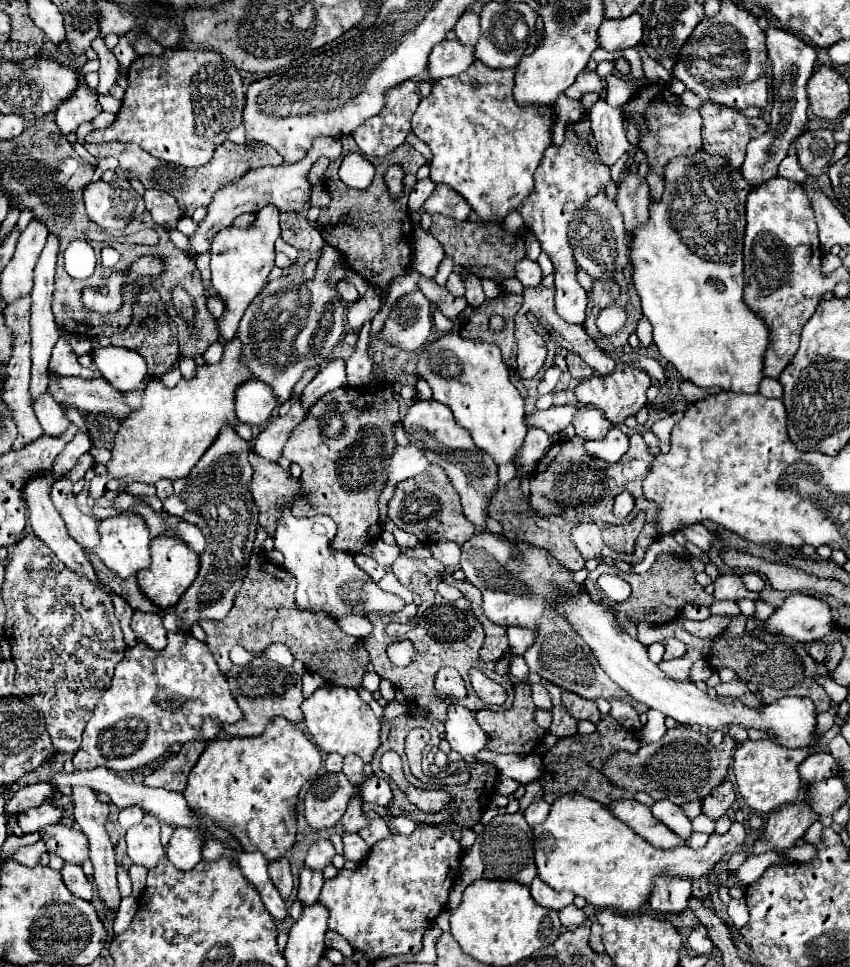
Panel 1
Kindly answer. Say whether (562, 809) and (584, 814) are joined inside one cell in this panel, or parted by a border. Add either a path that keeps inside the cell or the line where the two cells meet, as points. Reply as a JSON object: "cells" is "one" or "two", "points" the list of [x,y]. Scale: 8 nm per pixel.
{"cells":"one","points":[[573,811]]}

